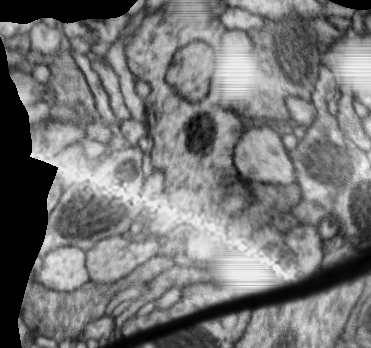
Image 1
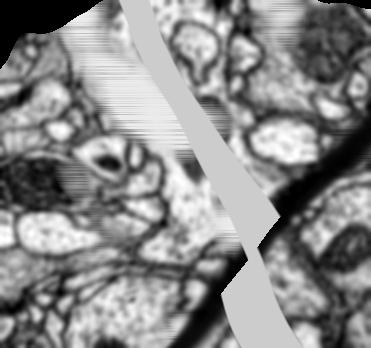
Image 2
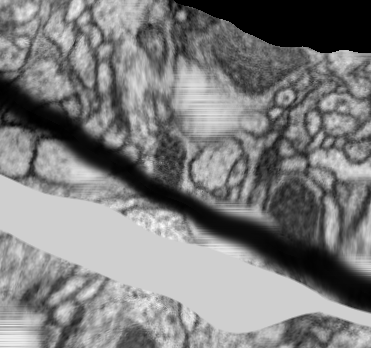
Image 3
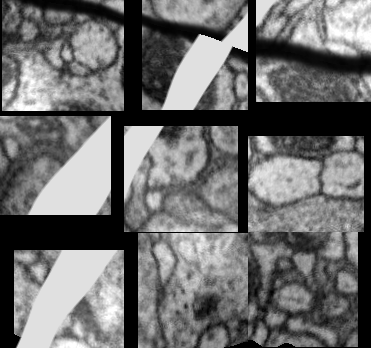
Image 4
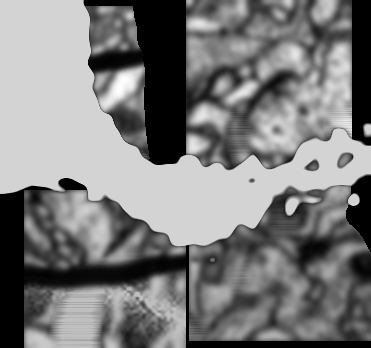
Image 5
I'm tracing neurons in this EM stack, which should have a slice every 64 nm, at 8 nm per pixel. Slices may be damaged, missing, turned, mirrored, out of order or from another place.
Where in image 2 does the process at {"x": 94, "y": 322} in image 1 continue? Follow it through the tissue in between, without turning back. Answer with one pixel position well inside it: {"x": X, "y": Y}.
{"x": 45, "y": 300}

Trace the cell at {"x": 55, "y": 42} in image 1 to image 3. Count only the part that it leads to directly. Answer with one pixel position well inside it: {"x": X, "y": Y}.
{"x": 24, "y": 13}

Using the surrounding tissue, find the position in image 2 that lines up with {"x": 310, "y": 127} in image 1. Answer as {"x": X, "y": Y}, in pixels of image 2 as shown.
{"x": 343, "y": 119}

